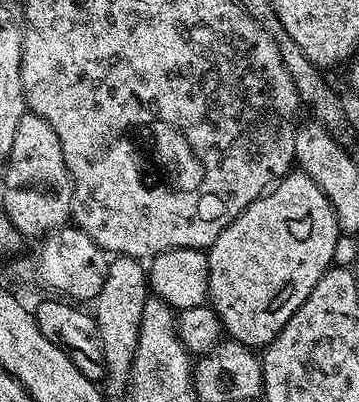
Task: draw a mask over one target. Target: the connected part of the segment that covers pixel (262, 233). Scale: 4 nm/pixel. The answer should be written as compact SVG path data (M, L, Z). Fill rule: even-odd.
M292 171L259 197L206 250L209 263L209 304L223 324L223 333L242 345L266 347L305 303L319 280L332 268L341 230L334 207L325 191L309 174Z

